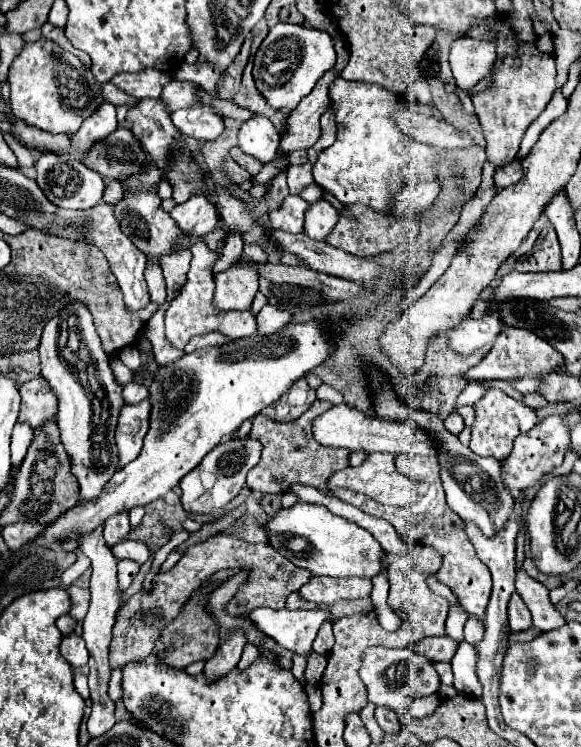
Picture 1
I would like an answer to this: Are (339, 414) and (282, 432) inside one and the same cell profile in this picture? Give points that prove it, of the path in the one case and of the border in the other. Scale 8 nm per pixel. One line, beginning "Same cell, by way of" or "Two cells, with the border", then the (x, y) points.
Two cells, with the border (333, 405), (329, 411), (326, 411), (323, 415), (320, 415), (319, 419), (315, 420), (312, 427), (314, 439), (320, 445), (342, 448), (348, 452)

